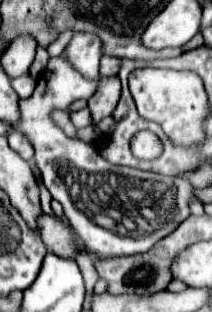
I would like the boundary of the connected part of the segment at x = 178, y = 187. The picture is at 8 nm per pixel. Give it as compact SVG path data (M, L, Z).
M64 54L50 58L34 94L20 100L22 118L16 130L24 132L32 142L36 150L34 160L42 172L44 186L52 198L64 206L64 218L84 246L98 258L134 256L148 252L148 248L164 236L170 236L176 226L188 218L192 184L180 176L162 176L130 166L108 164L108 160L104 160L92 144L72 140L62 132L62 128L52 120L52 112L70 112L70 104L80 98L90 98L100 80L100 74L94 80L80 76L80 72L68 64Z

